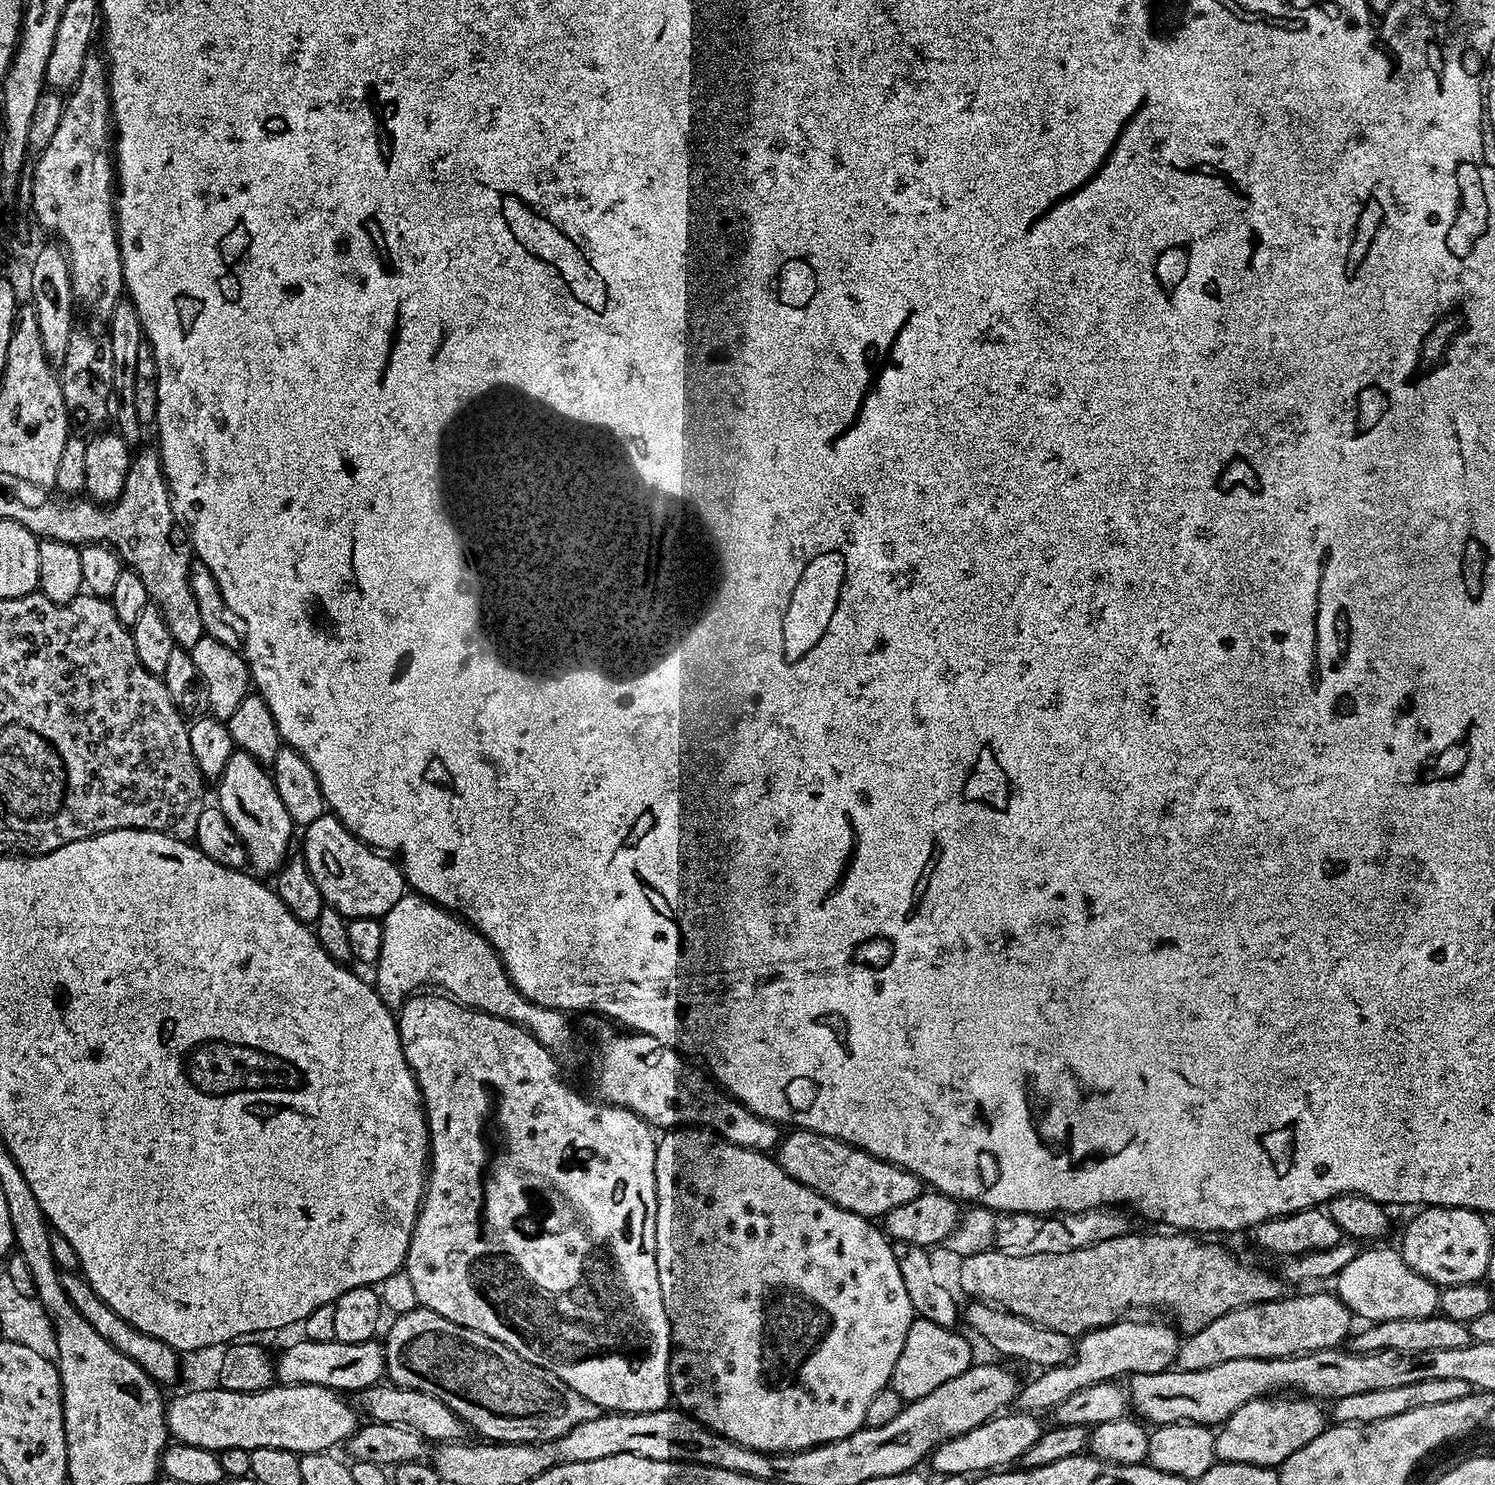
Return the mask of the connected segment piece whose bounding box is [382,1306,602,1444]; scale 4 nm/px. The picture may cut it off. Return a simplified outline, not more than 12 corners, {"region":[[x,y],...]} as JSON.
{"region":[[418,1306],[387,1379],[485,1441],[538,1444],[602,1409],[478,1330]]}

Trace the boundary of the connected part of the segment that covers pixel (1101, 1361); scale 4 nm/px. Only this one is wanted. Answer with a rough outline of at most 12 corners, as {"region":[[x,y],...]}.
{"region":[[1121,1318],[1076,1340],[1069,1364],[1043,1369],[1015,1407],[1044,1414],[1070,1394],[1169,1371],[1171,1323]]}

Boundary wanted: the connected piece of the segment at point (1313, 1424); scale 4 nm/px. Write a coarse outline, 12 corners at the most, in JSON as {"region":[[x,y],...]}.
{"region":[[1299,1394],[1264,1396],[1219,1425],[1217,1461],[1276,1468],[1324,1432]]}

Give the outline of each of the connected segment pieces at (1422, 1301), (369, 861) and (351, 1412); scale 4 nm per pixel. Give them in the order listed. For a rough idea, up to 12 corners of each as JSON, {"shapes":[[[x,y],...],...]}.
{"shapes":[[[1368,1246],[1334,1278],[1364,1322],[1437,1315],[1440,1288],[1395,1247]],[[334,814],[304,829],[325,905],[382,918],[406,895],[391,855]],[[322,1386],[196,1388],[173,1441],[297,1454],[343,1445],[358,1412]]]}

